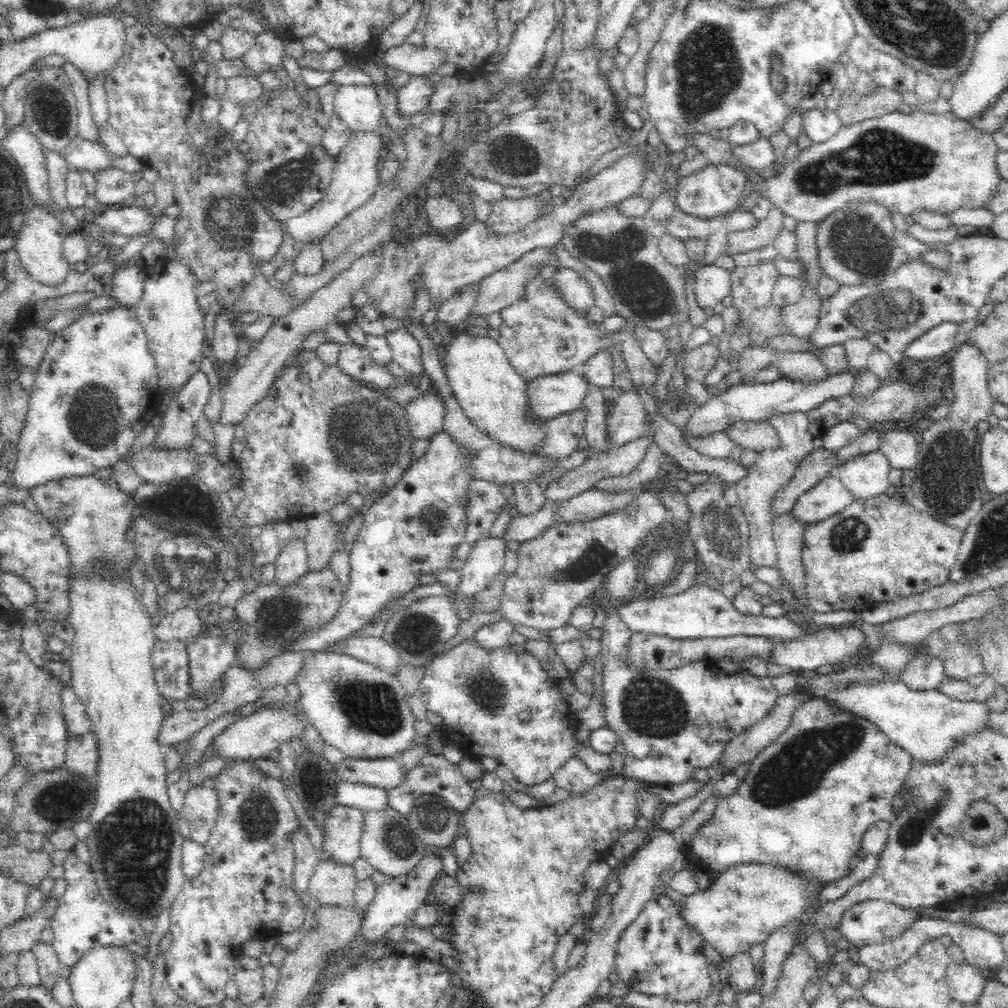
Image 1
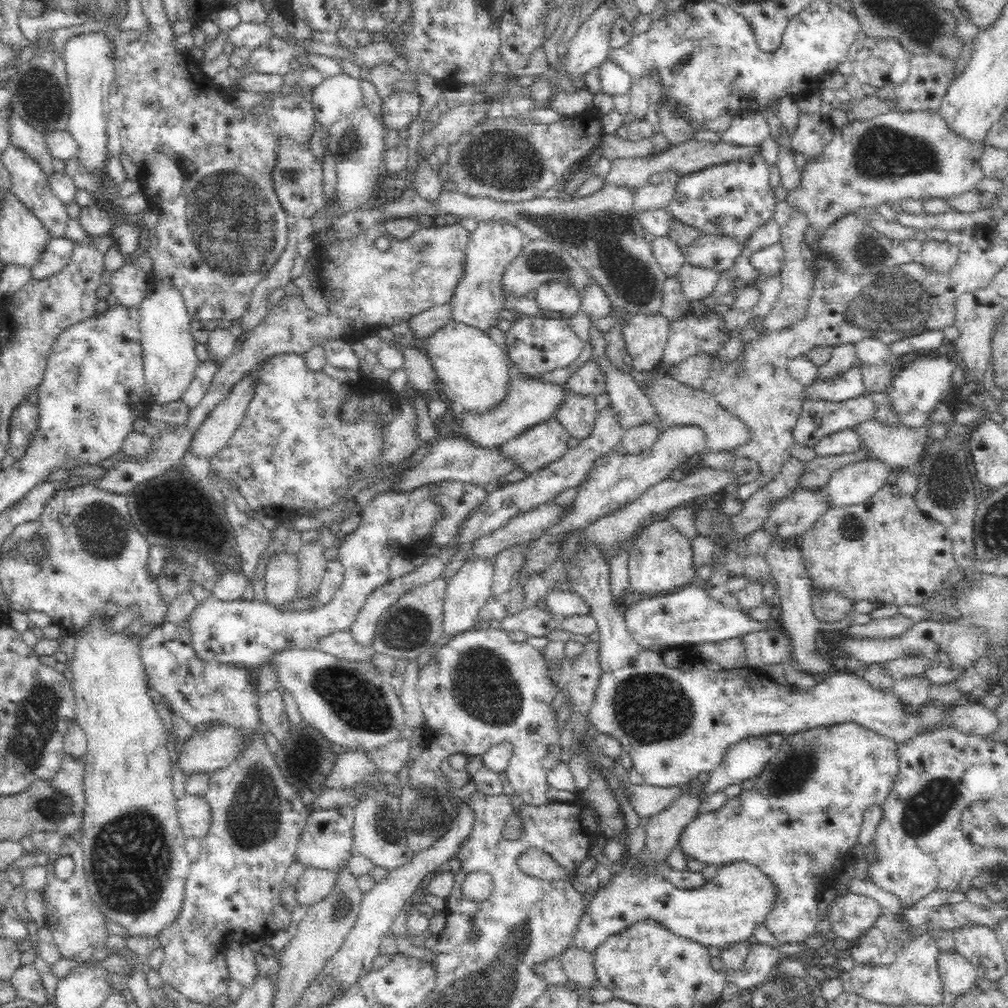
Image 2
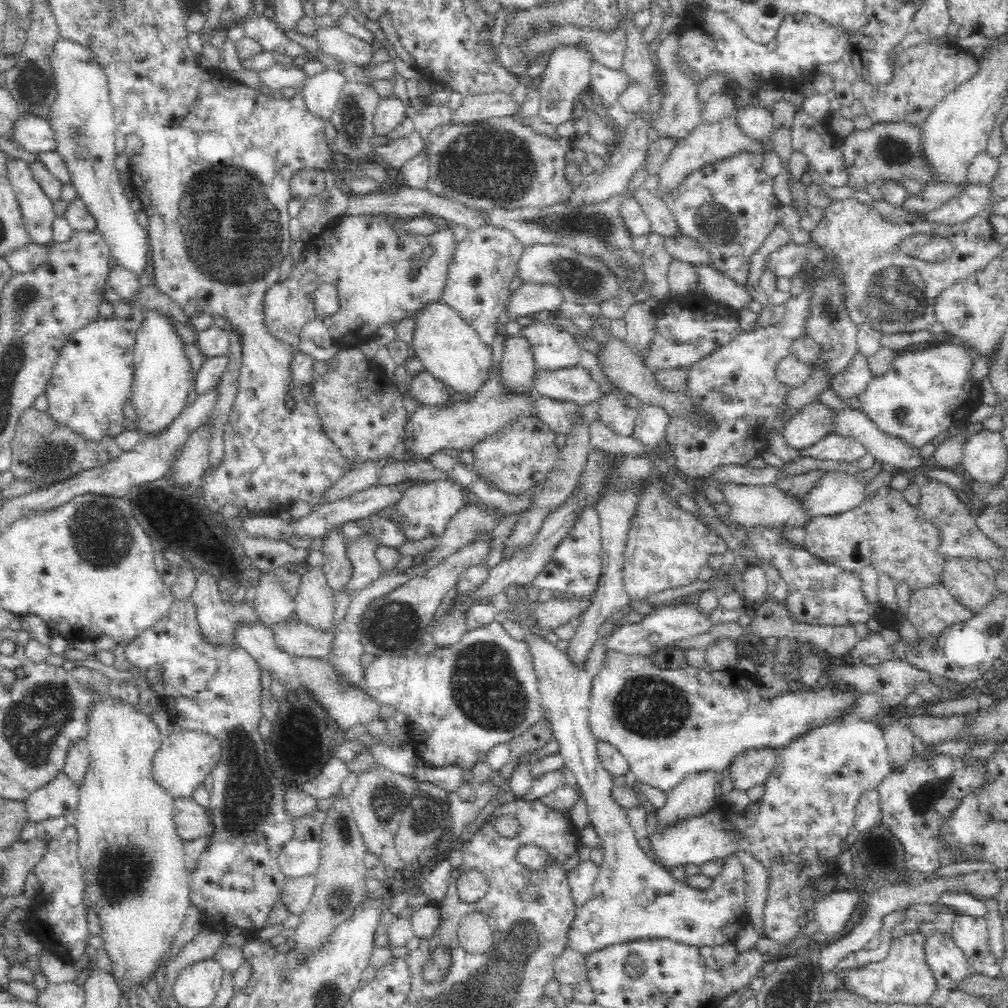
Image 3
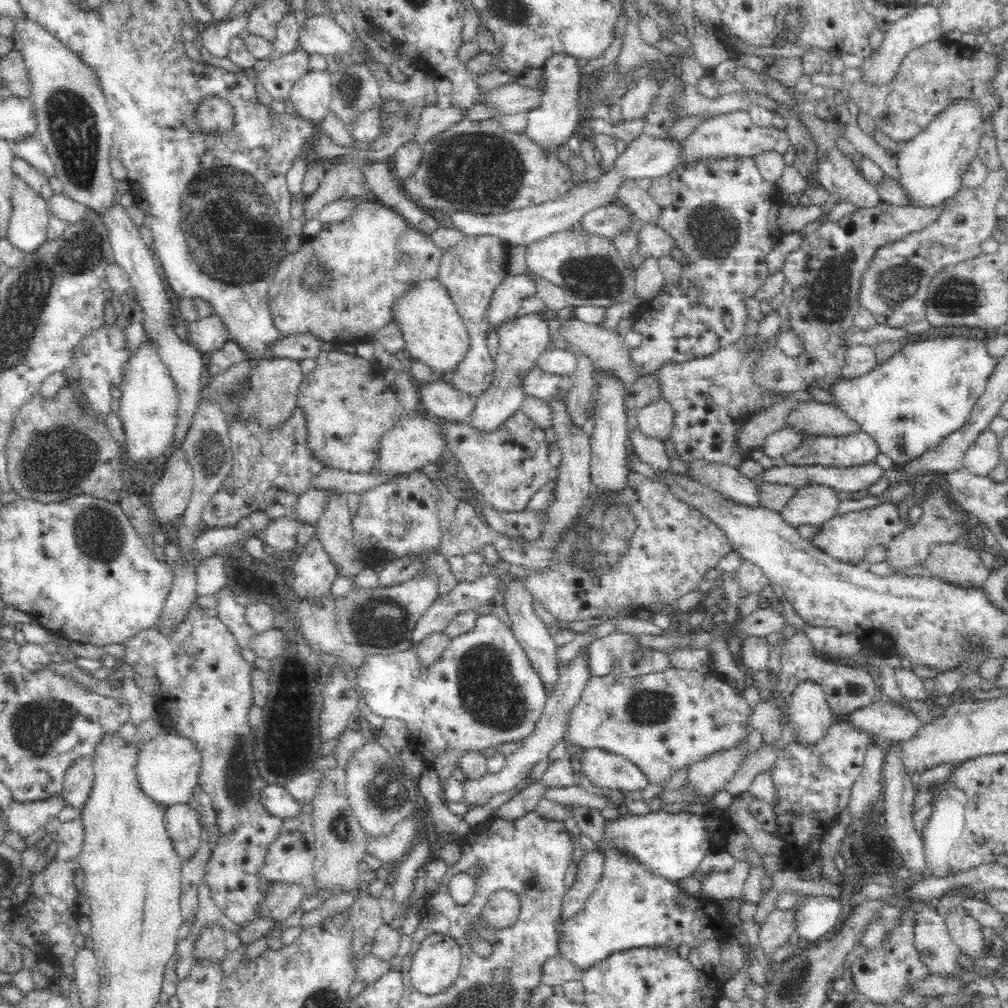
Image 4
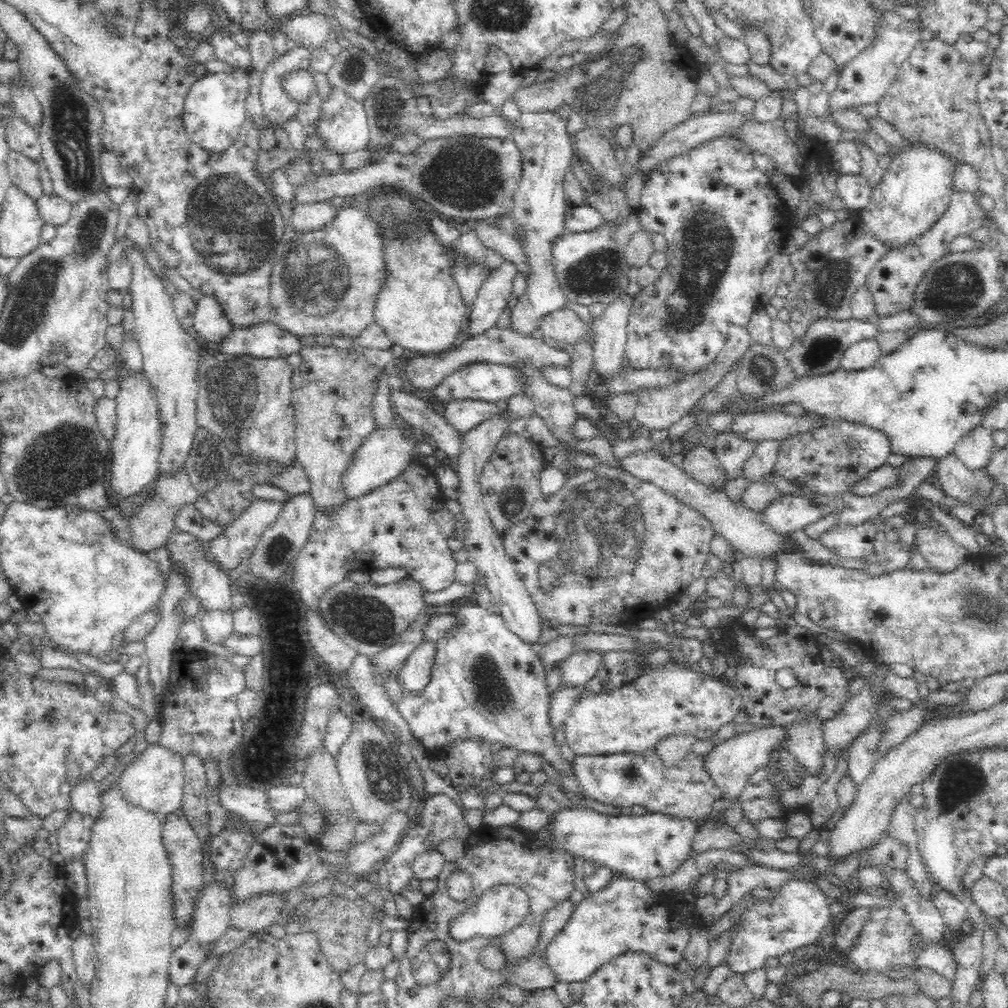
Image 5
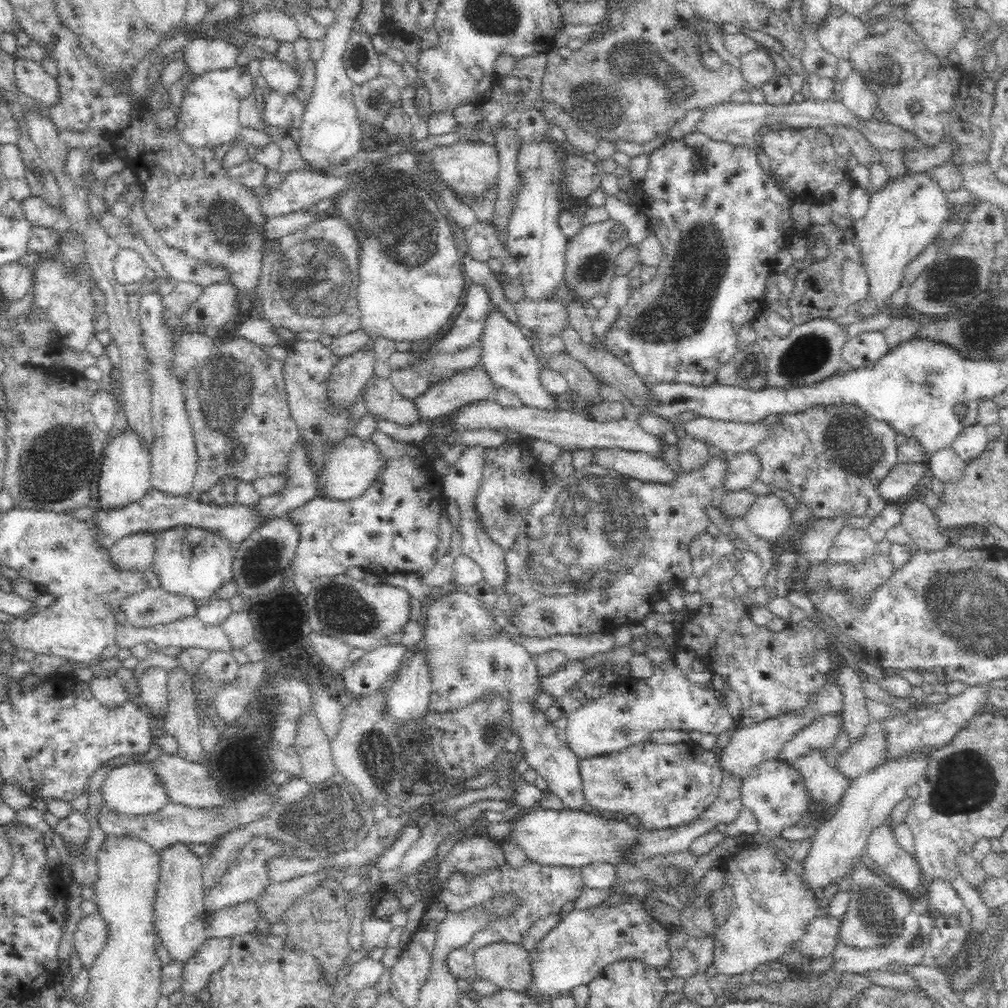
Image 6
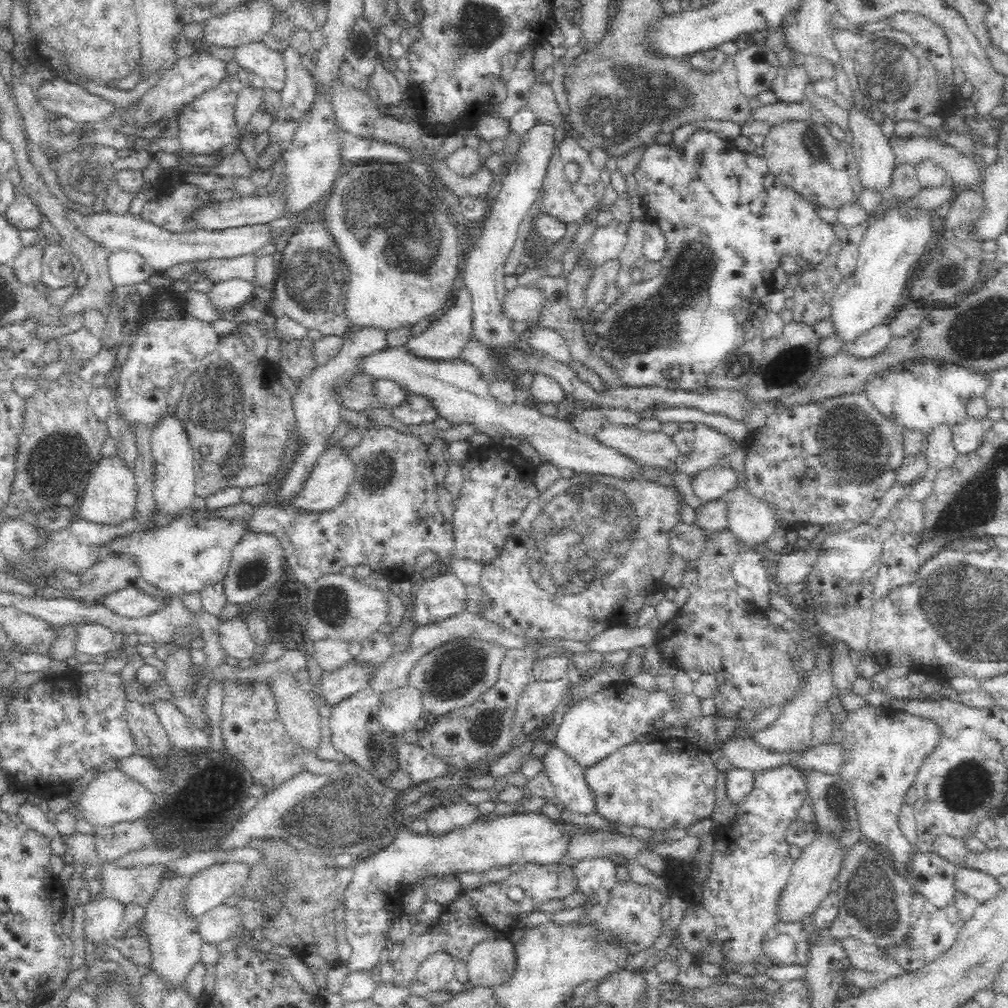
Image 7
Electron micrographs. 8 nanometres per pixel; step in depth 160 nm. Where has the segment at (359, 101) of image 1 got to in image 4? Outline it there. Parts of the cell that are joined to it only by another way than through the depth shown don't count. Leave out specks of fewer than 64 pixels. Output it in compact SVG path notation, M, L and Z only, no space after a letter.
M309 71L293 83L289 99L299 117L321 122L330 112L331 83L329 74L329 71Z

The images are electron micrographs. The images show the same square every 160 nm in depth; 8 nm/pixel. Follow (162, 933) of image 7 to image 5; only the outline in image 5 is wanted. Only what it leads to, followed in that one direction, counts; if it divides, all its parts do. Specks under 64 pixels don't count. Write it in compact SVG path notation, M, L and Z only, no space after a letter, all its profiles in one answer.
M171 814L167 818L169 819L163 826L161 837L170 863L170 917L172 917L174 929L188 930L190 936L196 914L196 902L198 902L198 895L203 885L202 844L192 827L186 823L184 815L178 817L178 815Z

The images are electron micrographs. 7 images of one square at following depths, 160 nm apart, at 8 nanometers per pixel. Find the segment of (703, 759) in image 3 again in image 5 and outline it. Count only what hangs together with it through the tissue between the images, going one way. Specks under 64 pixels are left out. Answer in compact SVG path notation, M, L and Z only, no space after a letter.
M668 661L666 665L662 666L660 669L651 670L647 675L639 676L635 680L630 681L629 683L624 683L620 688L612 690L609 693L600 693L597 695L592 695L590 693L584 693L581 696L579 701L576 701L568 716L564 720L565 725L565 738L571 749L573 750L575 756L598 756L605 754L616 754L619 752L642 752L646 748L655 748L655 745L658 741L669 736L670 734L675 733L691 733L695 735L698 739L717 739L717 731L723 724L732 723L733 718L738 714L738 711L741 708L741 698L740 695L736 692L736 689L732 686L724 683L724 680L720 680L713 675L704 674L698 669L690 671L690 669L682 669L676 666L671 661Z

